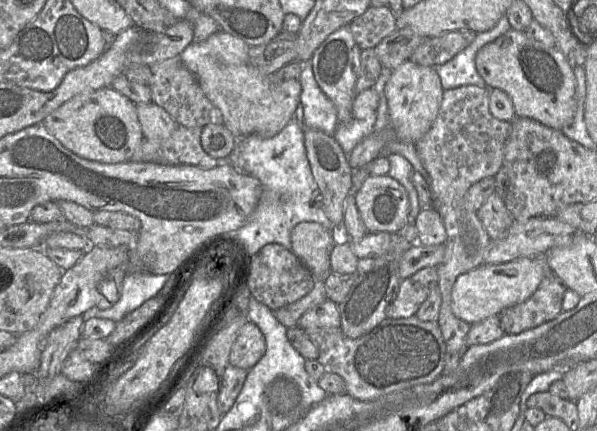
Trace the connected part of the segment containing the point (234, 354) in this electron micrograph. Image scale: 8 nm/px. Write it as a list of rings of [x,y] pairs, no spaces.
[[[253,322],[245,323],[237,333],[229,355],[229,365],[250,370],[266,352],[265,336]]]

